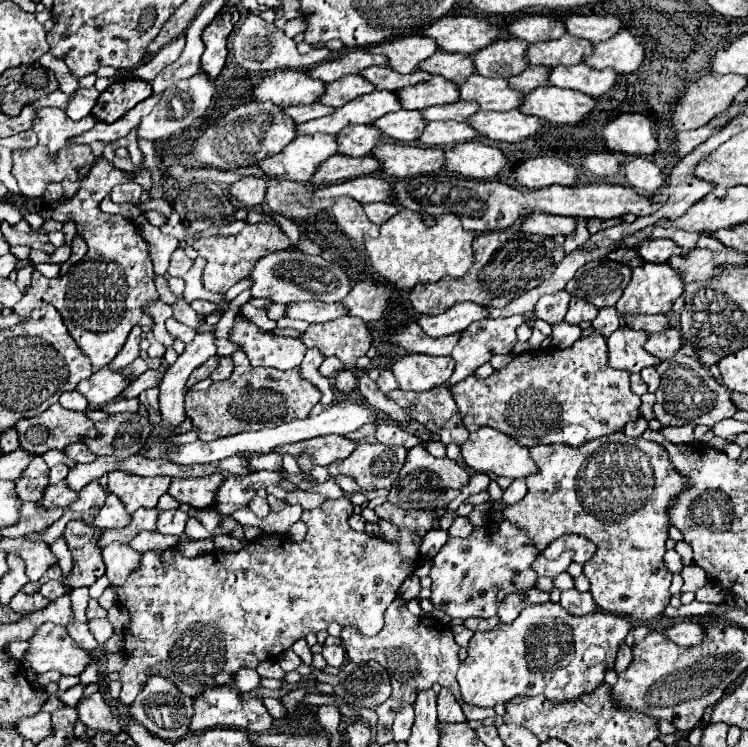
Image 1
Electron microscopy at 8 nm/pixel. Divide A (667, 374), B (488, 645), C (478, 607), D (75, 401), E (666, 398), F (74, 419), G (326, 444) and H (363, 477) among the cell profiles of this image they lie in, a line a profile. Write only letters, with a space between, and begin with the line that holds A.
A E
B
C
D
F
G
H

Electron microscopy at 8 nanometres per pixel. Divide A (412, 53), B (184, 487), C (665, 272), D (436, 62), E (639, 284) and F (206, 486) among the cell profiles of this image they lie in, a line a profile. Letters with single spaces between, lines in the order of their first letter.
A
B F
C E
D

